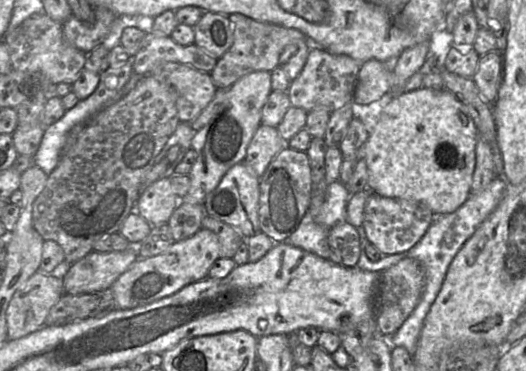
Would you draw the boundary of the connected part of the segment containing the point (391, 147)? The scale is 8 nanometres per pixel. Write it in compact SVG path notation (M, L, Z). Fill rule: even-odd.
M421 87L392 96L363 149L368 188L383 197L427 206L435 216L453 213L470 196L478 131L466 106L450 91Z

